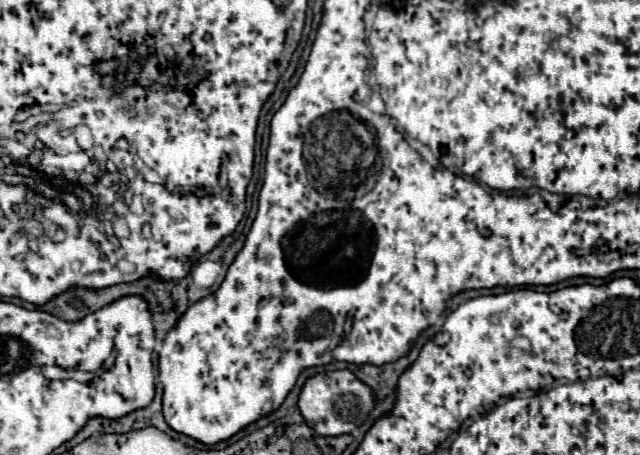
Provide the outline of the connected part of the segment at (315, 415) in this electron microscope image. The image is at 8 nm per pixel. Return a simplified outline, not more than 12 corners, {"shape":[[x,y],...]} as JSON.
{"shape":[[348,369],[308,377],[298,397],[320,435],[354,431],[374,407]]}

